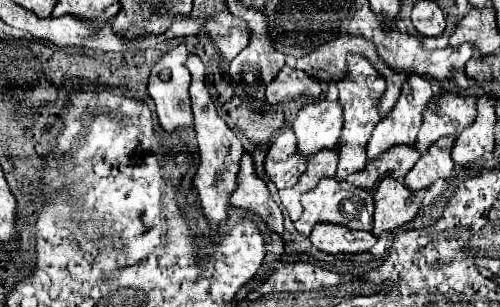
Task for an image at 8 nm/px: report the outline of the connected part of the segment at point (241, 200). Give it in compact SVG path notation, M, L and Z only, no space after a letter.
M244 151L240 173L238 173L238 187L234 189L230 203L236 209L246 209L262 217L262 221L272 227L276 233L284 233L282 225L282 213L278 205L274 203L264 179L260 179L254 171L254 159L250 153Z

